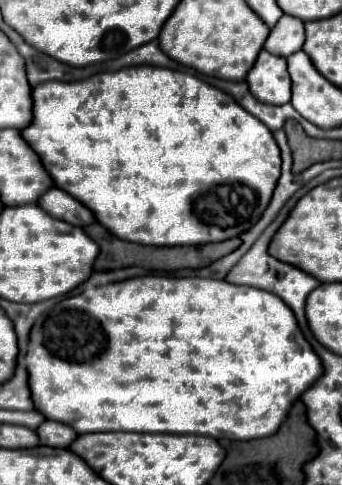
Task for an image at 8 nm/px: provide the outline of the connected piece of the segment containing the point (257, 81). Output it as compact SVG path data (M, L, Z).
M260 51L254 67L246 77L250 85L250 93L258 101L266 101L266 105L284 105L286 101L272 99L290 99L290 75L286 73L286 59Z

